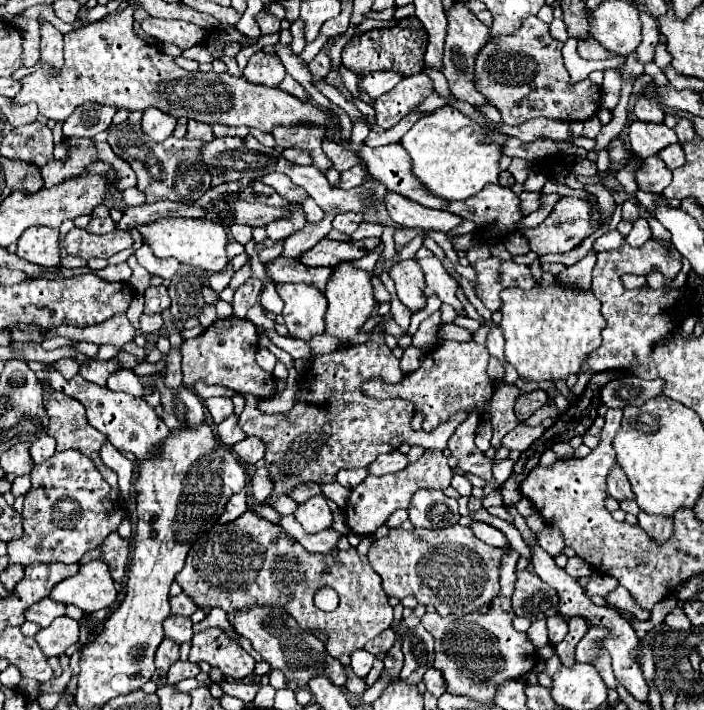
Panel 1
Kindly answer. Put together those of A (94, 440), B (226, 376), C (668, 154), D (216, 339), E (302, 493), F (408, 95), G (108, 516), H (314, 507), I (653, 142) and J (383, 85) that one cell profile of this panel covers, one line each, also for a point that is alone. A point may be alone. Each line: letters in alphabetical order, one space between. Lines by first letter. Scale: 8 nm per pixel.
A
B D
C
E
F
G
H
I
J

